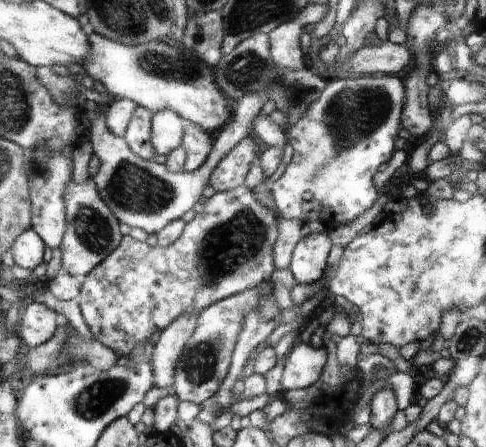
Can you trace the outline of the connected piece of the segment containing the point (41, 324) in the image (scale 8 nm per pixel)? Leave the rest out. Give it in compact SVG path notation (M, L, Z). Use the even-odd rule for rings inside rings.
M31 303L27 306L17 326L17 332L27 346L48 343L57 332L57 313L45 304Z

